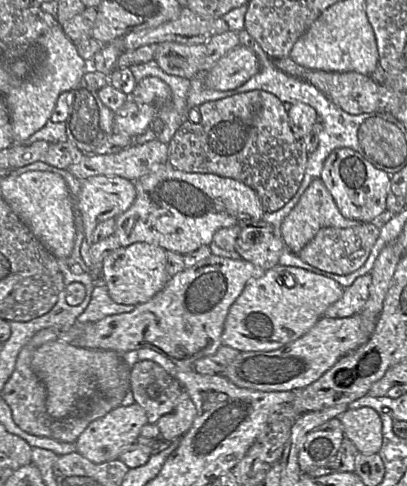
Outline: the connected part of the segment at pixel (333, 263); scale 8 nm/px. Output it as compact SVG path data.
M373 222L348 228L325 227L299 252L298 256L307 264L338 275L350 274L360 268L380 235L380 228Z

